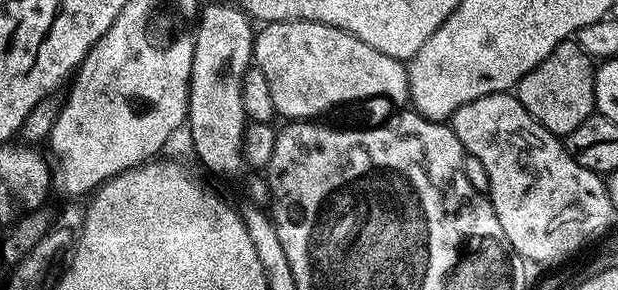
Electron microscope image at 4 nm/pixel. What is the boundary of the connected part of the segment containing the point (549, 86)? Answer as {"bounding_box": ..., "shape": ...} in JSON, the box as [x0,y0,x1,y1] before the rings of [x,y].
{"bounding_box":[515,41,597,137],"shape":[[[575,41],[561,43],[539,66],[521,78],[515,88],[515,94],[523,109],[527,109],[527,113],[531,113],[531,117],[535,117],[535,121],[539,121],[543,129],[558,137],[568,137],[572,131],[579,129],[579,125],[583,125],[583,121],[587,121],[589,116],[594,114],[597,102],[594,60],[590,59],[587,53],[583,53],[583,49],[579,49]]]}

